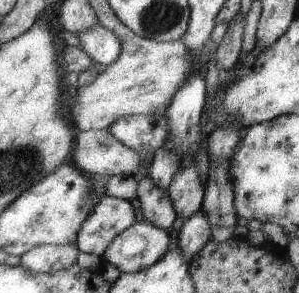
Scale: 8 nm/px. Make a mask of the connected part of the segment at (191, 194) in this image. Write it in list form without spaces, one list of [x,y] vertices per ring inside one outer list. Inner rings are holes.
[[[190,165],[177,172],[167,189],[175,213],[183,219],[194,217],[201,209],[204,186],[199,177],[198,167]]]

